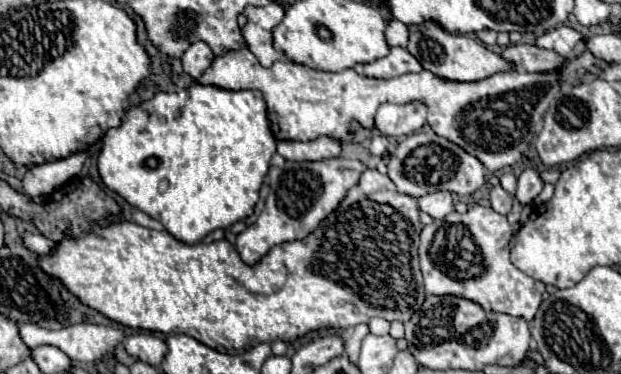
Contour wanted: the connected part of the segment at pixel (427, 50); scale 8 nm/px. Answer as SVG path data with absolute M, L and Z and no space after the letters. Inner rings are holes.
M409 26L409 46L407 50L421 62L425 70L435 74L437 78L451 82L477 82L485 80L497 72L509 72L517 68L515 62L505 60L497 52L487 50L483 44L475 42L463 34L447 34L439 30L439 26Z

